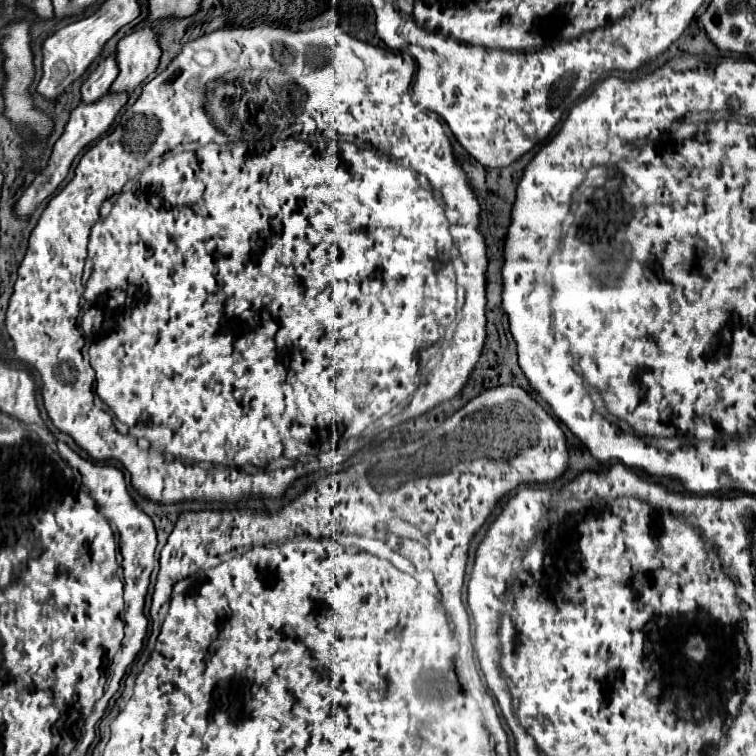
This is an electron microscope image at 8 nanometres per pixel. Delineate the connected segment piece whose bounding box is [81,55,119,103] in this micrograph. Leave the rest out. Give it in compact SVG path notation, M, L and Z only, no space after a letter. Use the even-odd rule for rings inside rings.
M115 55L105 57L81 87L83 103L93 103L99 97L103 97L109 91L109 87L113 85L113 81L117 79L117 73L119 69L117 69Z

